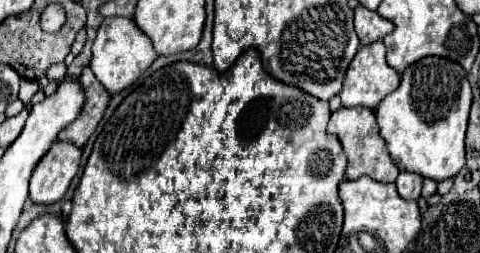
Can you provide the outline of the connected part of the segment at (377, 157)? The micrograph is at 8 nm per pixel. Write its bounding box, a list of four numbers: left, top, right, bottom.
[328,106,398,182]

